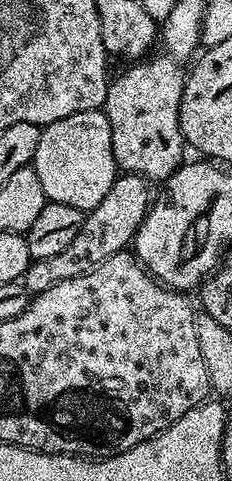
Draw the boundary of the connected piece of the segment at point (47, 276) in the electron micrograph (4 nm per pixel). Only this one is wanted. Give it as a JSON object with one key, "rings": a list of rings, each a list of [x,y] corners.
{"rings":[[[132,174],[118,175],[117,181],[107,190],[103,202],[95,206],[90,212],[84,213],[79,234],[75,234],[72,240],[60,254],[54,254],[51,258],[33,260],[23,277],[25,289],[31,294],[51,290],[59,282],[65,282],[67,278],[79,278],[79,274],[87,274],[95,270],[111,254],[119,254],[126,251],[132,245],[137,236],[139,226],[143,218],[149,212],[151,192],[149,196],[150,181],[143,176]]]}

